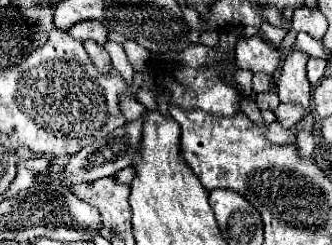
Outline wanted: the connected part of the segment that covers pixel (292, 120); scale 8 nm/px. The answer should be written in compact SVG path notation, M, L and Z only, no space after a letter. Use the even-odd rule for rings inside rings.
M281 102L279 108L275 110L275 116L277 116L277 122L283 128L293 128L305 116L305 110L299 104L295 104L295 102L287 102L287 104Z

